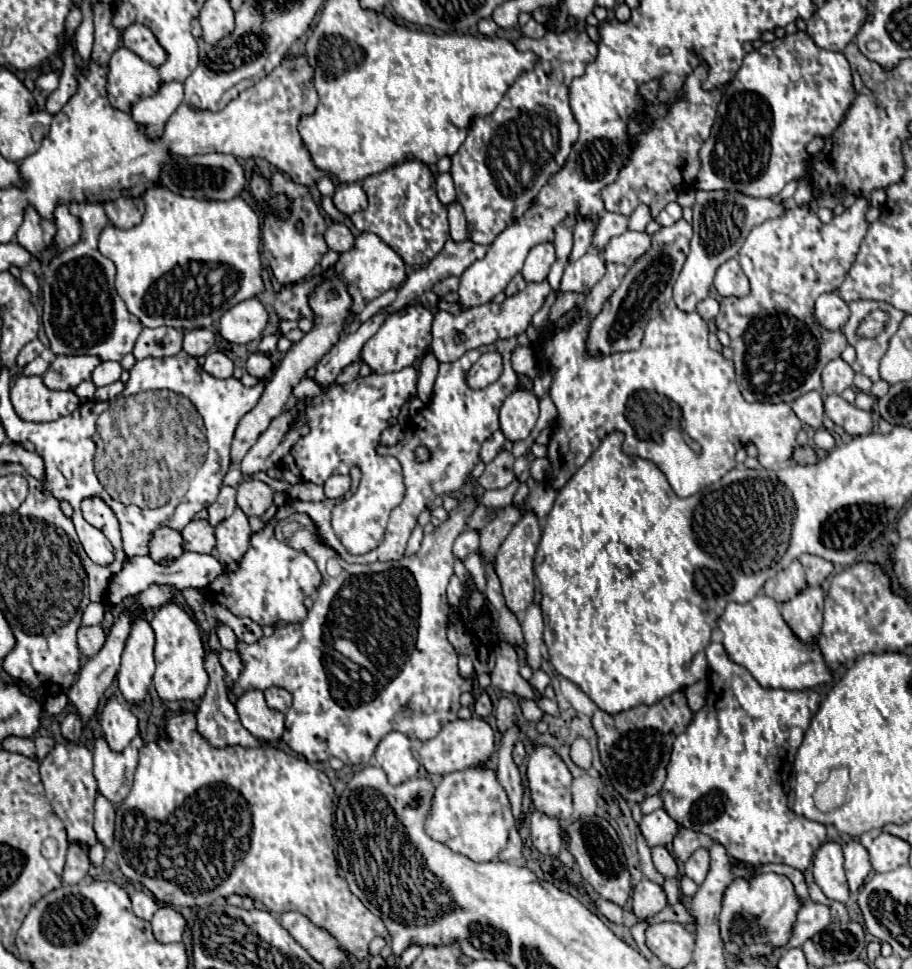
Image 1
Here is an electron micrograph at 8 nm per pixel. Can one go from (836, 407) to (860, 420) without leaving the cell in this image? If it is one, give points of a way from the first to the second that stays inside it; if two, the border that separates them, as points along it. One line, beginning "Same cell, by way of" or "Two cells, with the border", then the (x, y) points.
Same cell, by way of (850, 410)

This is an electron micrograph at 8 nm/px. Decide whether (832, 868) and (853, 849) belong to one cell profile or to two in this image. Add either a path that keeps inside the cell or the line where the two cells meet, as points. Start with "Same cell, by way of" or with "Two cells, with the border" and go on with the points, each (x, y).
Two cells, with the border (842, 843), (844, 856), (843, 866), (845, 876), (849, 885), (849, 890), (851, 891), (852, 896)

